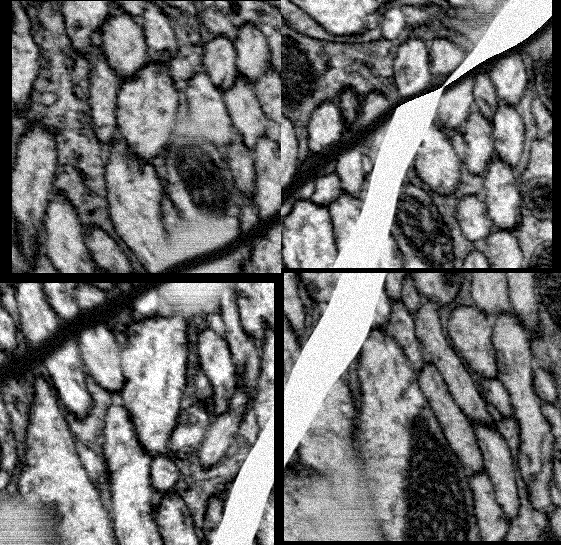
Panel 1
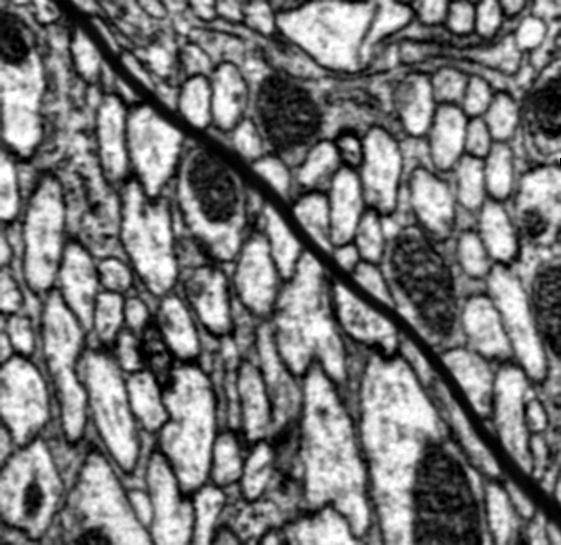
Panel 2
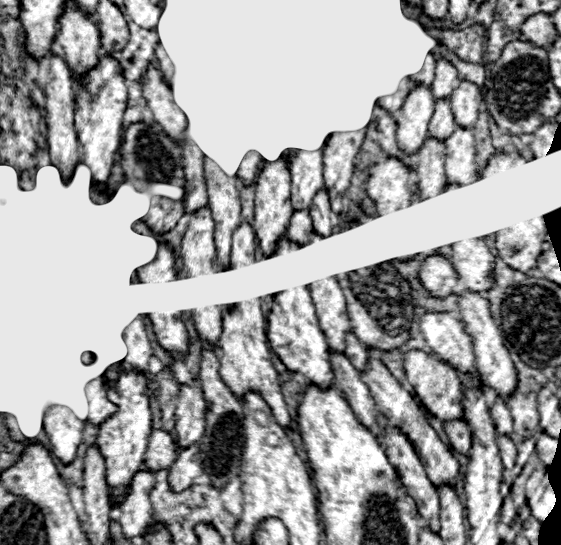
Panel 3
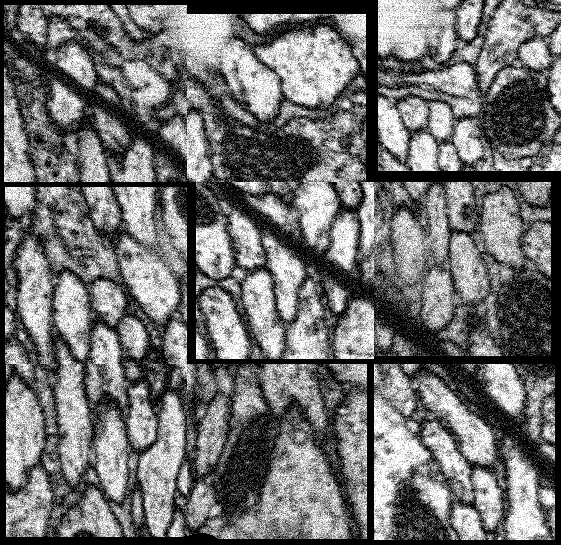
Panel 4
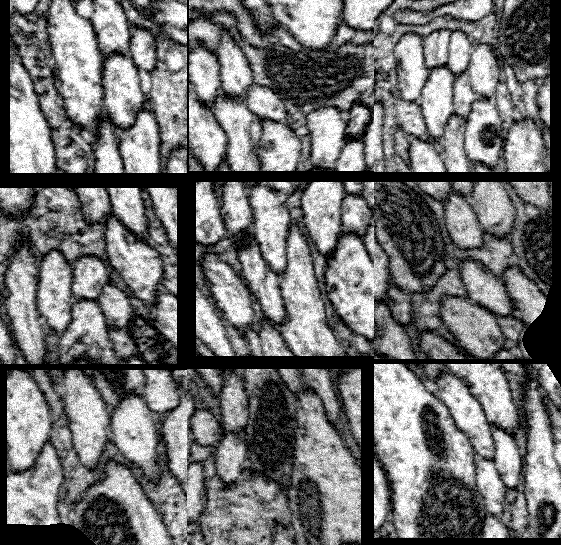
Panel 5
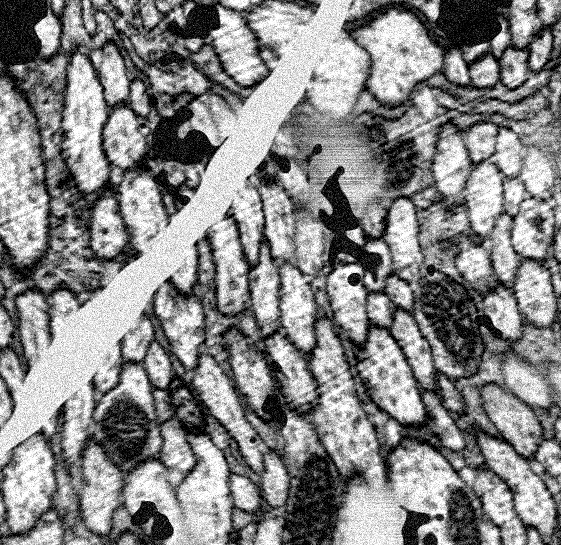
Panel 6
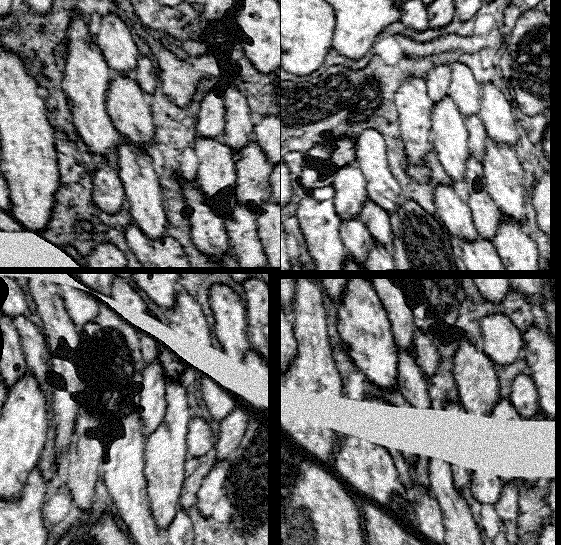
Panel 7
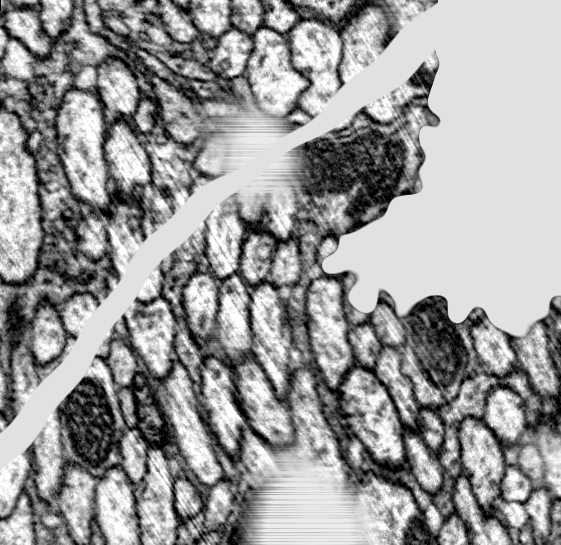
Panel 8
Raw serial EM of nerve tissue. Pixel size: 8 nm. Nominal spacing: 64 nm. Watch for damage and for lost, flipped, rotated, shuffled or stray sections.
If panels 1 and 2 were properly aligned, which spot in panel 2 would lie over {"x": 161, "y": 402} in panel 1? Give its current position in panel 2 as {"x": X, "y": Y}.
{"x": 198, "y": 427}

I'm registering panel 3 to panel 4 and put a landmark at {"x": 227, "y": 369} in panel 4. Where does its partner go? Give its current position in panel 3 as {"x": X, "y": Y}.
{"x": 190, "y": 374}

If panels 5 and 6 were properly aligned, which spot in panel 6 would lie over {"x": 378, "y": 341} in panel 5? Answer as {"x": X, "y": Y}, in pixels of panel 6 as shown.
{"x": 423, "y": 415}

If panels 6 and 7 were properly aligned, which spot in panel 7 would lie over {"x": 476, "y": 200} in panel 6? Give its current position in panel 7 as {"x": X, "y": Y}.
{"x": 438, "y": 128}

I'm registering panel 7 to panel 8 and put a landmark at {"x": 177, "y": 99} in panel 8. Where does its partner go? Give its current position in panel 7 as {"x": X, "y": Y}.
{"x": 171, "y": 69}

